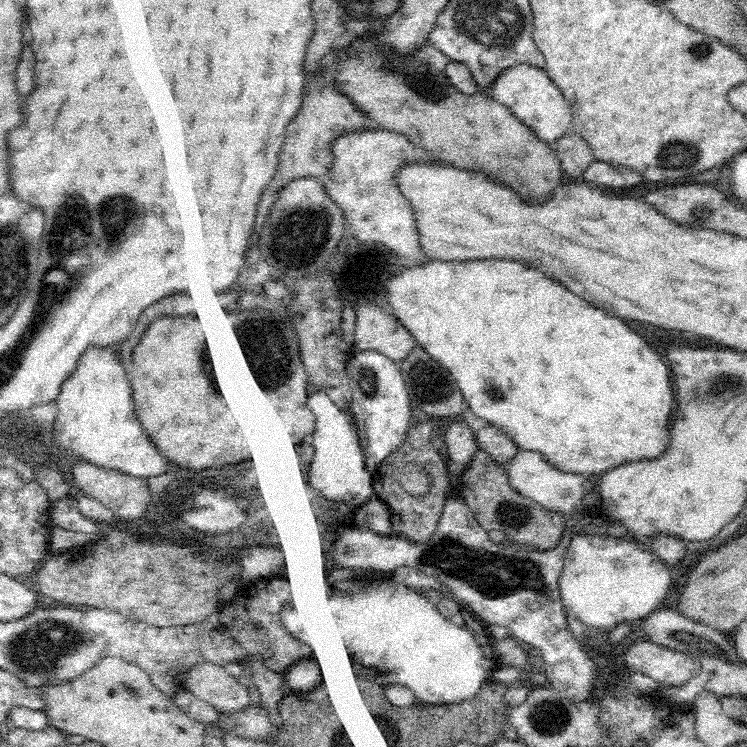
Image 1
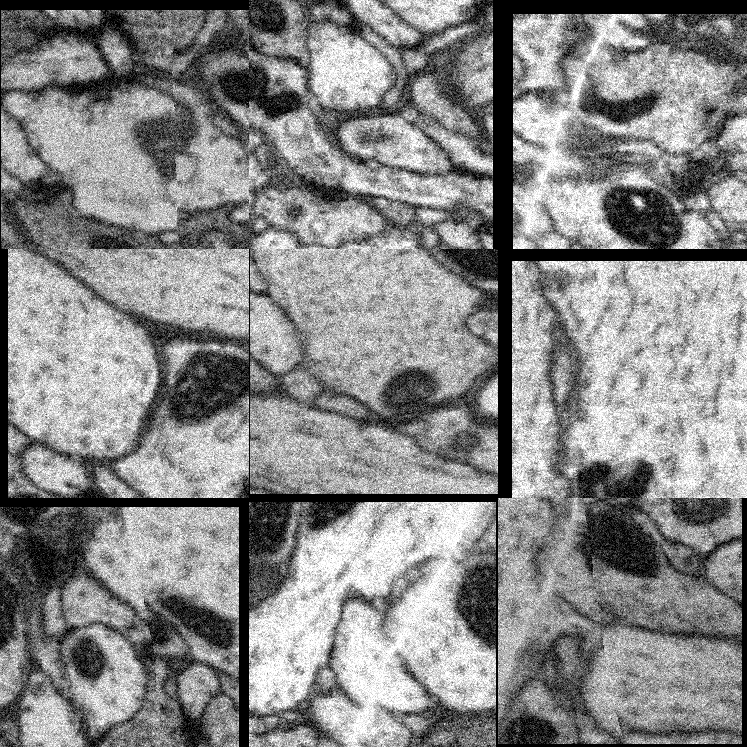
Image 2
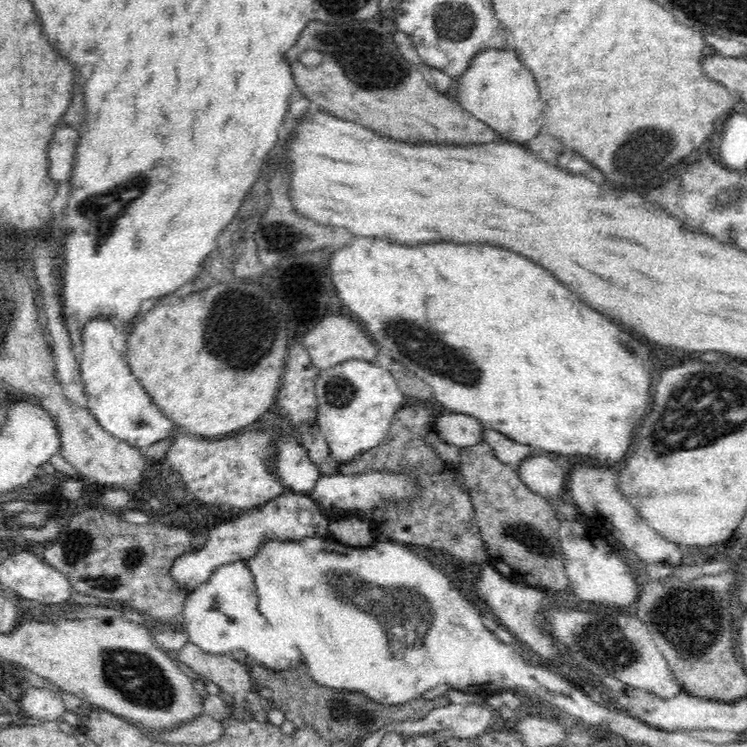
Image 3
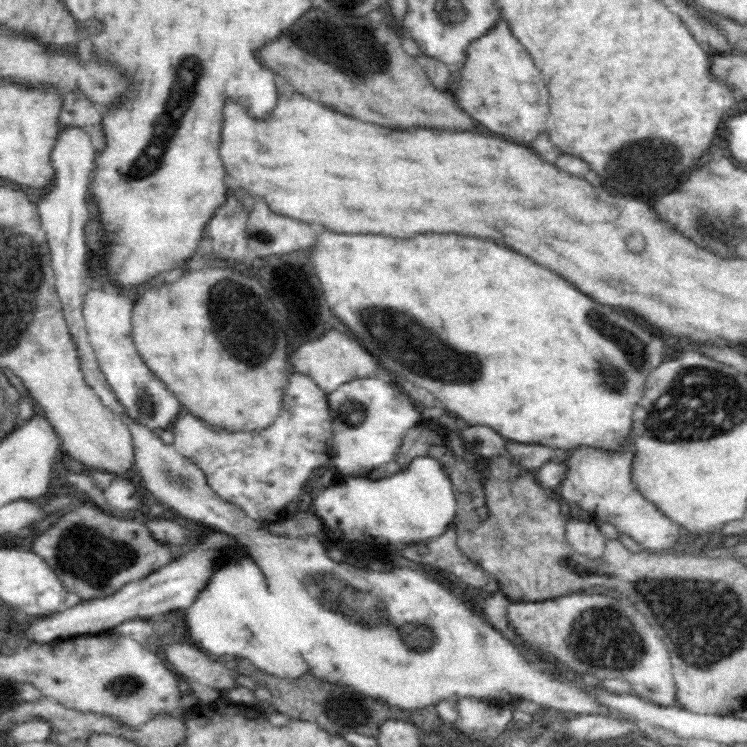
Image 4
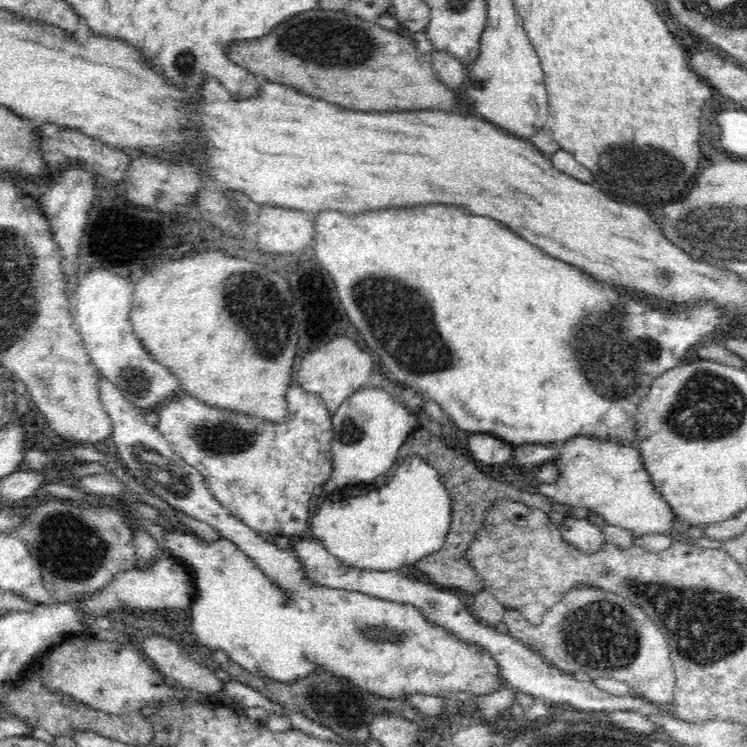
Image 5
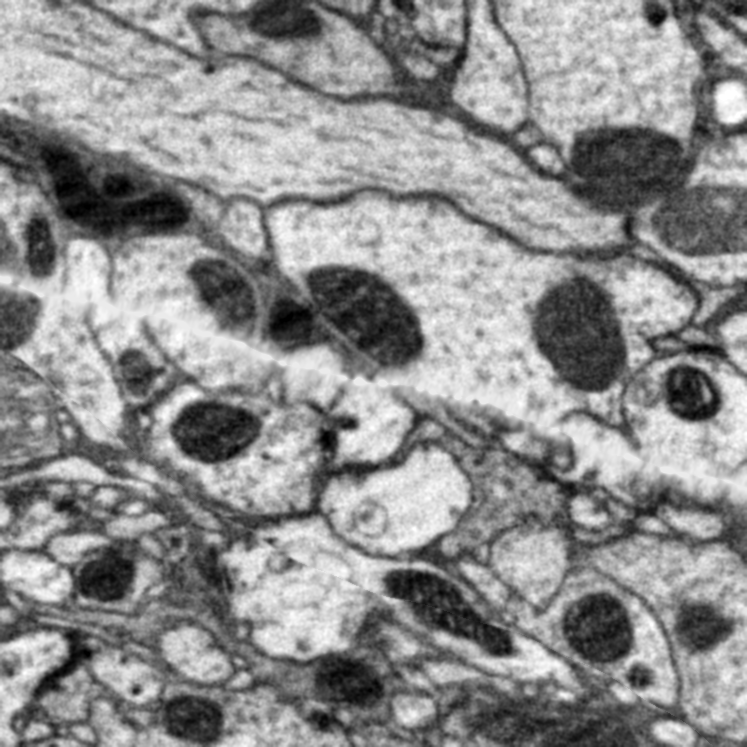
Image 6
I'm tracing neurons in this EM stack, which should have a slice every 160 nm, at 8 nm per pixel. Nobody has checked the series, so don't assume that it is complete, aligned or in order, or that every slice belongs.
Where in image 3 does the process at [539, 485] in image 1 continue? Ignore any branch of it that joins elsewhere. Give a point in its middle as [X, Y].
[540, 473]

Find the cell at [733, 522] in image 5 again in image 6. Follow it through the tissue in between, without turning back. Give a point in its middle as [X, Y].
[702, 527]

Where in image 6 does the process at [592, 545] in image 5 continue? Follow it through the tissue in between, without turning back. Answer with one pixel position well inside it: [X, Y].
[587, 513]

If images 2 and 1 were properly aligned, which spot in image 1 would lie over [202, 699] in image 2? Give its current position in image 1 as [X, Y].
[474, 457]

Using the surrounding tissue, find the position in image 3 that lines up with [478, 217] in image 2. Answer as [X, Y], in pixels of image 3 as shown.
[722, 738]

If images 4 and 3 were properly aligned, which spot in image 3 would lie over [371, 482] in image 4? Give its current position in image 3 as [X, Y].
[356, 465]

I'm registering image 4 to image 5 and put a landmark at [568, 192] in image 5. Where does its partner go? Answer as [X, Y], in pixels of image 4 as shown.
[566, 197]

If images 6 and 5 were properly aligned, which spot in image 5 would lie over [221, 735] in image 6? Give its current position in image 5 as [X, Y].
[197, 737]

